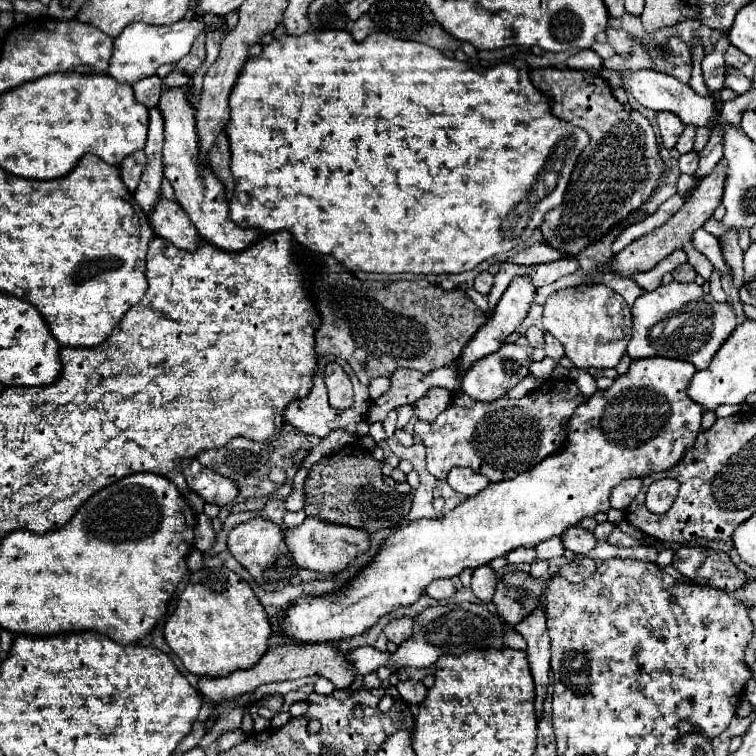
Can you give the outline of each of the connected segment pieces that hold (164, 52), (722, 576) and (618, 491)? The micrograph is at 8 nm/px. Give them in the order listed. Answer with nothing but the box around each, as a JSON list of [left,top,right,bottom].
[[109,17,223,83],[671,547,747,593],[611,477,641,509]]

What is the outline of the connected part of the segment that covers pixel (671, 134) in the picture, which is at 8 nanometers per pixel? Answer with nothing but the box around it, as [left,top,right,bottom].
[657,111,683,149]

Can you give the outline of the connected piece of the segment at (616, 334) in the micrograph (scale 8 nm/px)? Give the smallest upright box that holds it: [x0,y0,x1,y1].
[543,285,631,369]

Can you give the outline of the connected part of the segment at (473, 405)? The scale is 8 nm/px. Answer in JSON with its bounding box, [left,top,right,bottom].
[415,379,587,483]

